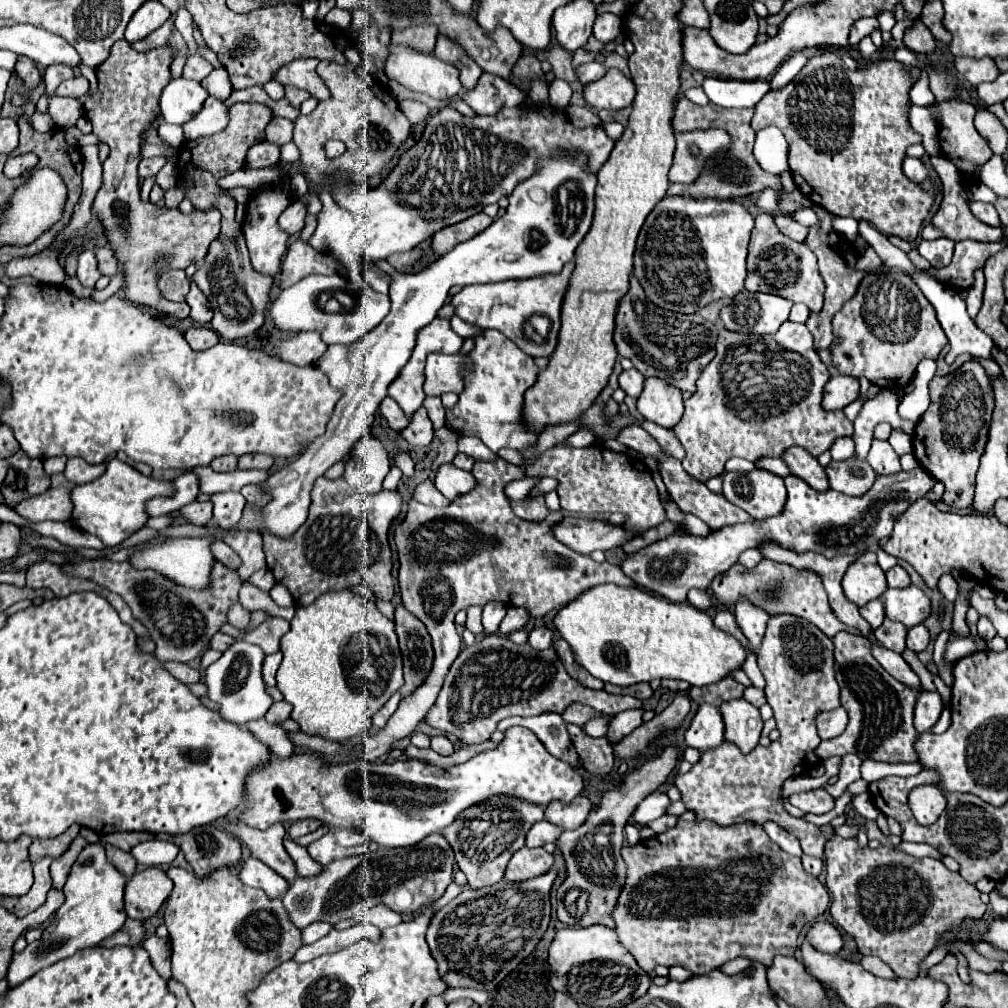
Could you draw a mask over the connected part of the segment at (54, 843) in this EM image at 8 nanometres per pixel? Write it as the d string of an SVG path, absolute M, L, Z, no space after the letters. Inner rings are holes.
M74 825L54 839L34 839L30 845L30 861L38 861L42 857L52 857L52 859L60 857L70 847L78 831L80 831L80 825Z

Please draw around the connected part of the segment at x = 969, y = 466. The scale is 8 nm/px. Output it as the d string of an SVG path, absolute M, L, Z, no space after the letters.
M966 361L954 375L946 377L934 377L928 385L930 389L930 407L920 419L920 423L914 429L914 455L918 463L930 471L930 475L944 483L946 491L942 495L942 503L956 507L956 509L968 509L972 505L974 497L974 477L980 465L980 457L984 453L986 441L988 441L988 431L990 431L990 419L994 413L994 391L990 377L986 371L980 367L978 361Z

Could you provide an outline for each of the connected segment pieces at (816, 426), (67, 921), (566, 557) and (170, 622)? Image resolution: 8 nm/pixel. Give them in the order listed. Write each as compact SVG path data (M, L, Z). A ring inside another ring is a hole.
M786 321L772 335L746 335L720 329L716 343L716 357L704 367L696 381L696 391L686 401L686 411L680 423L672 429L682 443L686 457L682 467L696 481L706 483L710 477L724 473L724 465L732 457L758 461L762 457L780 457L792 445L804 447L812 457L828 451L836 437L852 435L852 423L842 411L822 409L822 389L830 379L826 365L812 347L812 335L802 323Z
M94 843L86 847L76 859L76 863L72 865L68 881L64 885L66 903L54 913L54 921L50 921L50 925L44 929L40 941L30 943L22 953L14 953L12 965L8 967L8 975L6 975L10 987L20 985L36 971L64 957L74 955L78 949L94 947L106 937L114 935L126 921L124 883L126 883L126 877L114 867L110 867L102 845Z
M496 459L492 463L478 461L474 463L472 473L478 487L456 497L444 509L426 507L416 499L410 499L408 513L394 531L400 561L398 587L402 605L426 625L436 655L434 667L422 687L400 701L400 707L380 733L364 735L363 745L350 753L338 753L328 761L330 765L342 765L358 759L376 761L396 739L404 739L414 733L416 725L436 703L444 677L460 653L462 641L454 627L454 615L460 609L468 609L472 605L483 607L488 601L512 601L512 607L526 609L530 617L544 617L558 611L558 607L564 607L580 595L580 591L592 585L616 583L622 587L638 587L618 565L608 561L596 563L588 555L574 553L556 541L550 527L562 517L562 511L552 511L542 523L524 521L512 513L504 487L510 481L524 479L524 467L510 465L504 459Z
M92 559L84 563L64 563L60 567L68 575L90 579L118 593L132 609L134 619L138 619L150 631L150 637L156 643L154 655L160 661L180 663L188 663L208 649L210 637L224 625L226 611L238 599L238 589L242 585L238 573L224 567L220 561L214 563L214 571L210 573L210 587L204 587L202 591L182 587L152 569L136 569L130 561L116 563L110 559Z

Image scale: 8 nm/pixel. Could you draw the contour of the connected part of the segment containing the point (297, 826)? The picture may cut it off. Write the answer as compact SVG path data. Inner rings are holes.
M304 819L304 821L296 821L296 823L292 823L292 825L290 825L288 835L290 835L292 839L296 839L296 837L300 837L300 835L306 835L306 833L316 831L320 825L322 825L322 821L318 821L318 819Z

